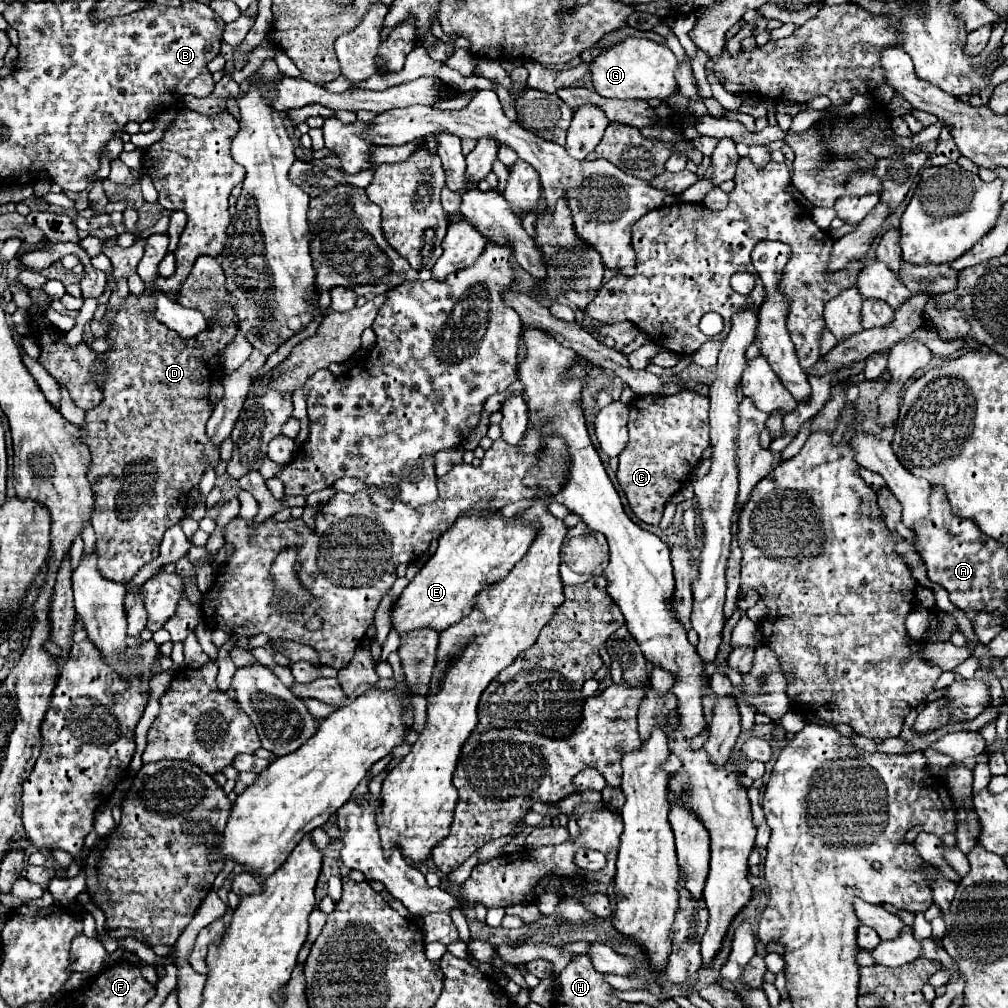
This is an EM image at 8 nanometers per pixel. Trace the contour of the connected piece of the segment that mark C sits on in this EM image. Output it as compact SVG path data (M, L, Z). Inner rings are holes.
M689 391L677 395L635 395L629 403L627 429L629 429L629 443L625 451L619 453L617 479L627 495L633 513L649 525L659 525L663 515L663 505L671 499L673 493L677 493L683 487L685 481L689 481L689 475L699 463L701 453L709 447L707 397Z

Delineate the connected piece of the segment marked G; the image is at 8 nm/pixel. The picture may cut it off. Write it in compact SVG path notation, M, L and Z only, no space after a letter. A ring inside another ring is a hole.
M625 39L623 43L607 49L591 63L591 81L601 97L615 99L659 99L667 101L677 91L675 73L679 69L677 57L661 43L649 39Z

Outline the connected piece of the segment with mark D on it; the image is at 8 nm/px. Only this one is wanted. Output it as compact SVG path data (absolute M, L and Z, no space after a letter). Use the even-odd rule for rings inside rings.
M145 289L145 293L143 293L141 297L129 295L129 297L125 299L123 307L115 313L115 317L113 317L113 321L111 321L111 327L109 327L109 331L107 331L107 337L105 337L105 339L109 341L111 349L105 351L105 353L99 353L99 359L101 359L99 369L101 369L101 371L97 371L97 373L101 373L101 375L105 377L105 379L99 383L99 389L103 391L103 401L101 401L97 407L85 411L85 427L79 427L79 435L81 435L83 443L85 443L85 445L89 447L89 451L91 451L91 463L89 463L87 479L89 479L89 483L91 483L93 495L95 495L95 509L93 509L93 515L91 515L91 523L93 523L93 529L95 529L95 533L97 533L99 571L101 571L107 579L117 581L117 583L125 583L125 585L135 577L135 573L137 573L143 565L147 565L149 561L153 561L153 559L159 557L159 545L161 545L163 533L167 531L167 527L175 525L175 523L183 517L185 495L187 495L187 491L189 491L193 485L199 483L199 479L201 479L201 475L203 475L203 471L205 471L205 465L201 463L201 455L205 455L207 461L209 461L213 467L217 467L217 463L219 463L219 451L217 451L217 449L211 445L211 441L207 439L207 435L205 435L205 423L207 423L207 419L211 417L211 411L213 411L215 403L223 397L221 379L223 379L225 371L223 371L223 367L221 367L219 361L217 361L217 353L219 353L219 349L223 349L223 347L235 337L235 333L237 333L237 323L235 323L233 309L227 307L227 305L225 305L223 311L219 313L219 321L217 321L211 329L205 329L197 339L187 339L187 341L181 339L179 335L175 335L175 331L171 331L171 329L167 329L165 325L157 323L155 317L153 317L153 309L155 309L155 299L151 297L151 291ZM143 311L147 311L149 315L143 317Z

